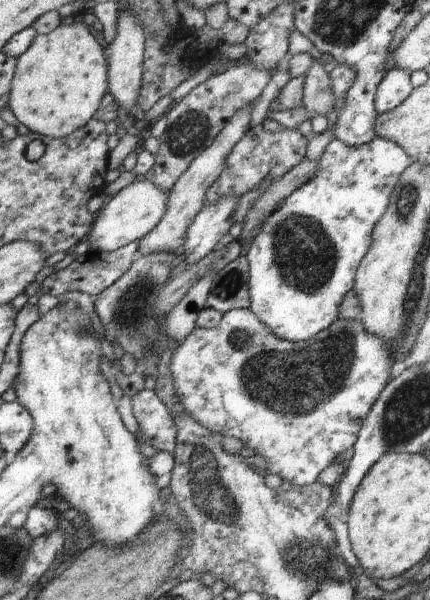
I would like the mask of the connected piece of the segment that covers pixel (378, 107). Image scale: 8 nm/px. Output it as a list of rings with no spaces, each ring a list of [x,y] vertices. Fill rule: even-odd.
[[[392,67],[384,72],[384,77],[378,82],[374,94],[374,107],[377,114],[391,110],[405,100],[412,89],[409,75],[409,71],[399,67]]]

